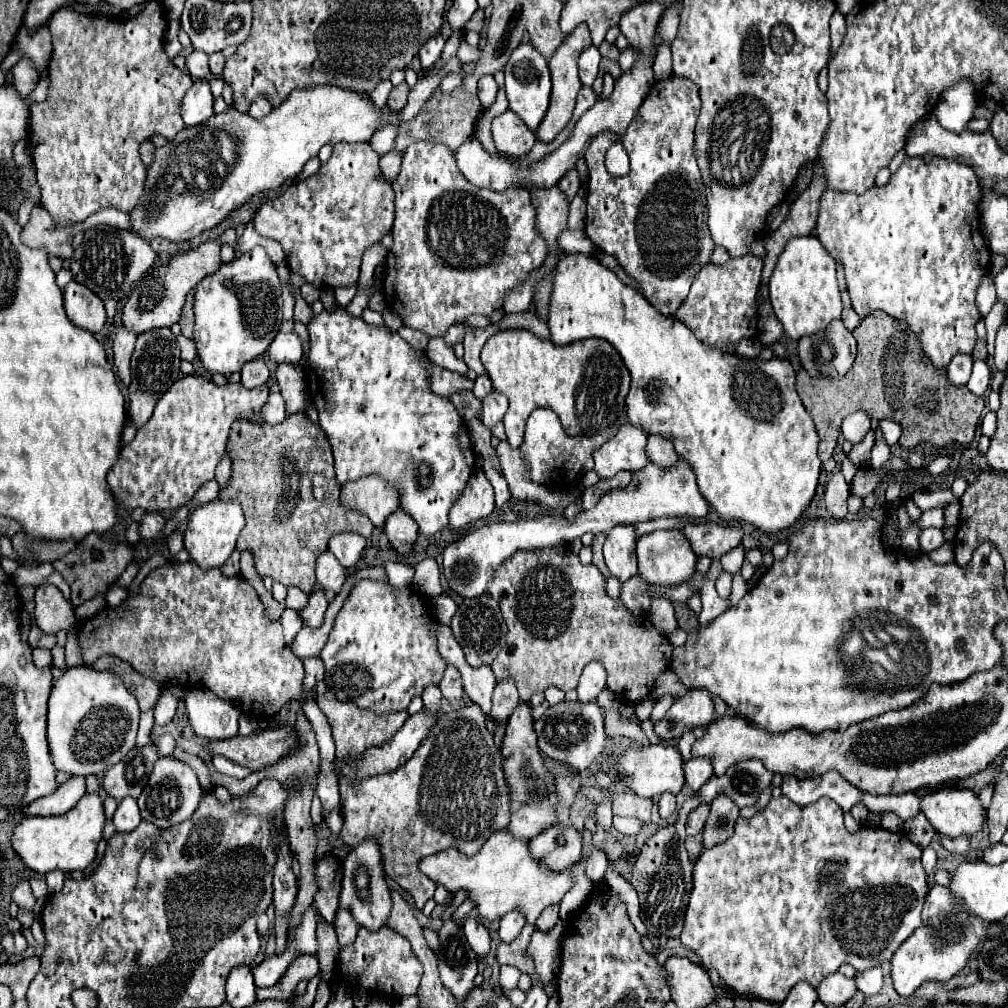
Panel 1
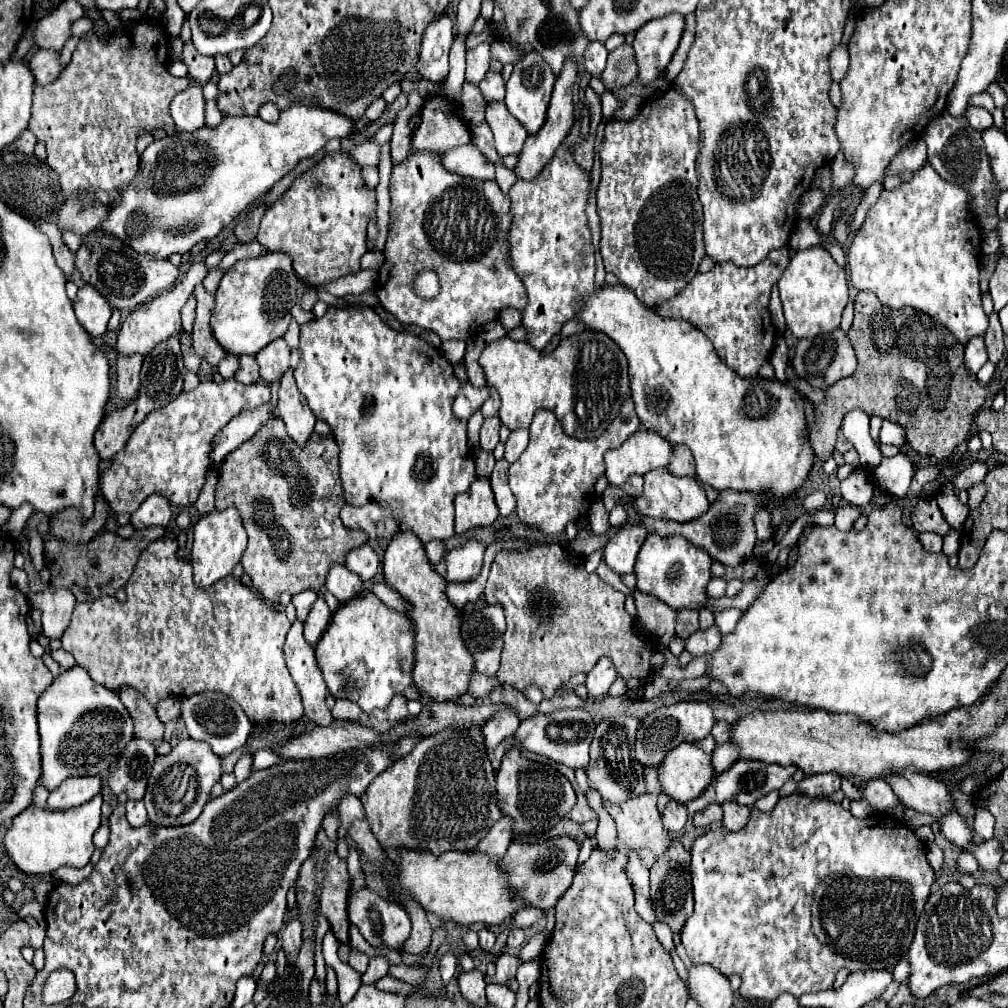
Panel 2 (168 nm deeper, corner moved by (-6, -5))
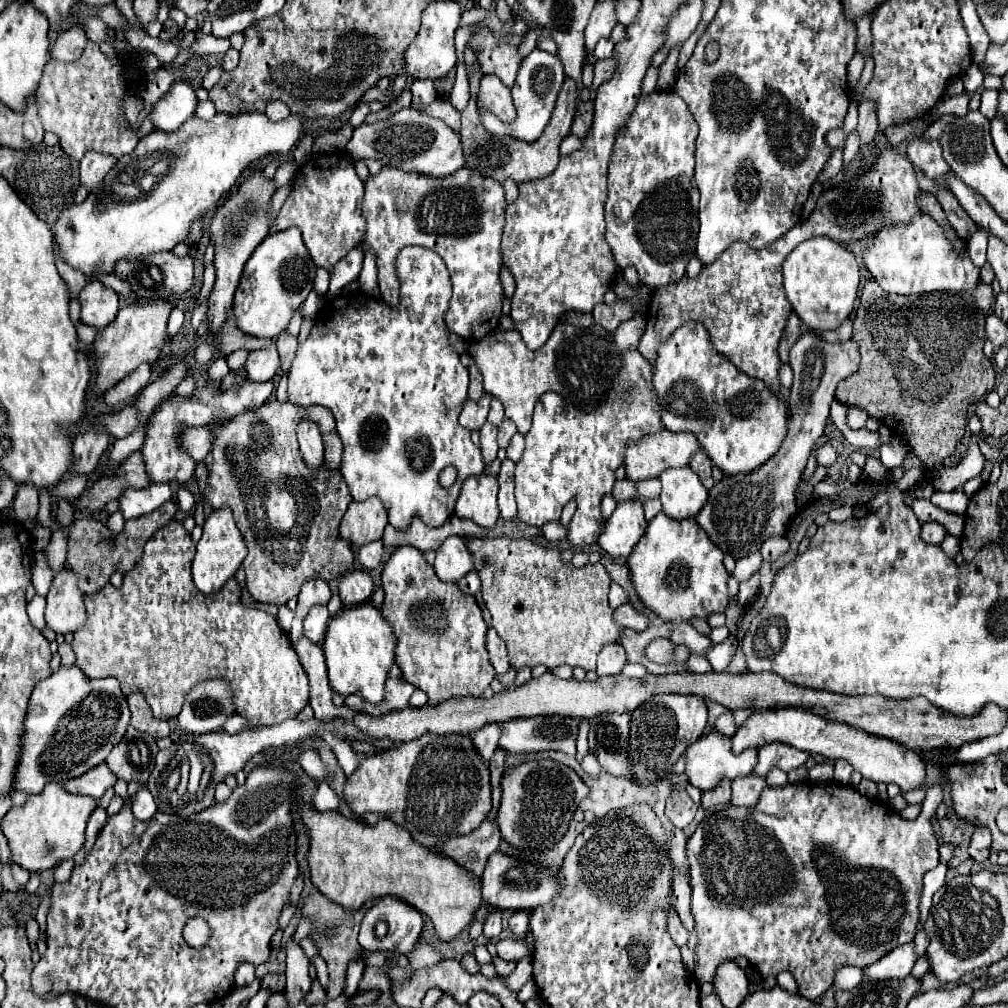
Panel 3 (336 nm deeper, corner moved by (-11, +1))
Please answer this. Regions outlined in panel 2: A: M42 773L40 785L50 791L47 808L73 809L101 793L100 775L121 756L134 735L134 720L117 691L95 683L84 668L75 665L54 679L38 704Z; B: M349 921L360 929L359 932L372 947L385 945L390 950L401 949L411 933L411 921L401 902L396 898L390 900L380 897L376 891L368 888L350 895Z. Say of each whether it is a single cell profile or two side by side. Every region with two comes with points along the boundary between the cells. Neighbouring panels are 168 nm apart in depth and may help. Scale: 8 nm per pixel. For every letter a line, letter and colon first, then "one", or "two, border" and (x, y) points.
A: two, border (99, 776), (97, 774), (69, 776), (50, 791)
B: one

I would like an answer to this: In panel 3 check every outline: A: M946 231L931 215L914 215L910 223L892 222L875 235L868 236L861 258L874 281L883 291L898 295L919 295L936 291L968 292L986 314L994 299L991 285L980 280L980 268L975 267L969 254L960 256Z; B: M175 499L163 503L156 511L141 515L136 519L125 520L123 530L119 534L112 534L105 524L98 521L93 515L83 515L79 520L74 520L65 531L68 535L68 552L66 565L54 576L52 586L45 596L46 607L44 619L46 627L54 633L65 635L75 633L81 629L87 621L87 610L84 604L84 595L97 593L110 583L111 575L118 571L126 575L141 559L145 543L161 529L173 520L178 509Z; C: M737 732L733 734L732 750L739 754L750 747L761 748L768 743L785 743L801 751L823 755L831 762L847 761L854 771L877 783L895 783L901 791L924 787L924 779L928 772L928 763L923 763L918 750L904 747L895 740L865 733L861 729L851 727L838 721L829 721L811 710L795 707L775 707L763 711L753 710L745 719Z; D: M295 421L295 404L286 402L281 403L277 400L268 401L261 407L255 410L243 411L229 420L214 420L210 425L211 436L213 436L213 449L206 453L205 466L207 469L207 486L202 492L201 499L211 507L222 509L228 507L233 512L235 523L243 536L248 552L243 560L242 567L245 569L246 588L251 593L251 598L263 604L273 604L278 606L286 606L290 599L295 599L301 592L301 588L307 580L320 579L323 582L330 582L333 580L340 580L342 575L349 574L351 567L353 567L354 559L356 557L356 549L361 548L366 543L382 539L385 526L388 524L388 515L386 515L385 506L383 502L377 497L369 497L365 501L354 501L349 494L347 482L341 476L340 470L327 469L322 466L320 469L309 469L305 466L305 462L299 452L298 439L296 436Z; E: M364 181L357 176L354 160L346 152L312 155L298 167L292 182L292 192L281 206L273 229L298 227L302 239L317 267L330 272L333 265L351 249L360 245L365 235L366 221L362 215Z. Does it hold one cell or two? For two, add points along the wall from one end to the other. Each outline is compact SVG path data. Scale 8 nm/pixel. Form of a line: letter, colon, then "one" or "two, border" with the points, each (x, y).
A: one
B: two, border (65, 565), (75, 573), (78, 587), (84, 594)
C: one
D: two, border (352, 500), (340, 518), (338, 534), (355, 549)
E: one

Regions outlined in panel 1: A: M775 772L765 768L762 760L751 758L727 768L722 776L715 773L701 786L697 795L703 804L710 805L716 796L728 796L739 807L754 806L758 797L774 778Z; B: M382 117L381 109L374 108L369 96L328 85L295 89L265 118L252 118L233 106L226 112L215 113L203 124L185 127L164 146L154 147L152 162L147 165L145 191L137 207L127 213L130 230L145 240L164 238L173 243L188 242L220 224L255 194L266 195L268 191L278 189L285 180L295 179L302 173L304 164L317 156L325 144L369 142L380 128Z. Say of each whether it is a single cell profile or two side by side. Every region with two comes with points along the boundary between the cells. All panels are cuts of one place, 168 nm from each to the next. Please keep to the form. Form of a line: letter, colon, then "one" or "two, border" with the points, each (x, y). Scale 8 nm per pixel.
A: one
B: one

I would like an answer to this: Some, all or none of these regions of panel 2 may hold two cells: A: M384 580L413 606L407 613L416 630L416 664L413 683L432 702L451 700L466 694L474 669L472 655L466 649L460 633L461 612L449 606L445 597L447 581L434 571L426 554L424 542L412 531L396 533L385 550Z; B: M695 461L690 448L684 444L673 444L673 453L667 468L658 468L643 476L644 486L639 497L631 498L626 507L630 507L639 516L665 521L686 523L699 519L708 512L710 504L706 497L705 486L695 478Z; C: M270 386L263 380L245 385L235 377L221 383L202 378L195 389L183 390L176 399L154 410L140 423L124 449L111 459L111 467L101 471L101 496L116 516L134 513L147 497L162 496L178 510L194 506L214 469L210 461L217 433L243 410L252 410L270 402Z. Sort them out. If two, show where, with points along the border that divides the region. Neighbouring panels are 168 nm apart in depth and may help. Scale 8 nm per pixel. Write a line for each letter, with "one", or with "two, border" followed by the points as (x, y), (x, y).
A: one
B: two, border (667, 467), (673, 474), (694, 477)
C: one

